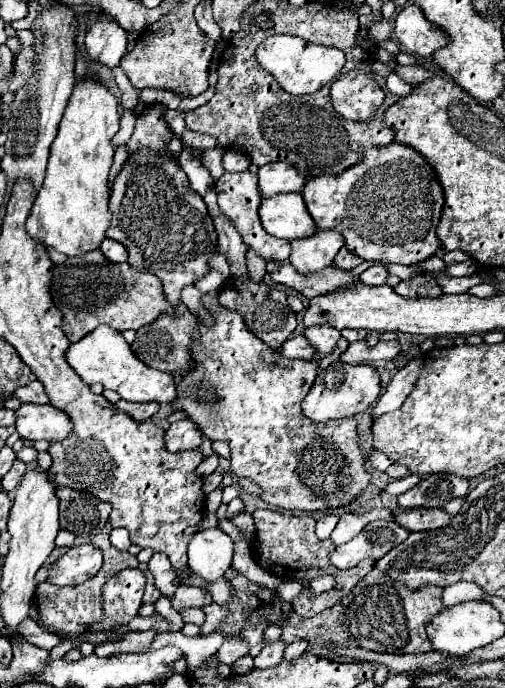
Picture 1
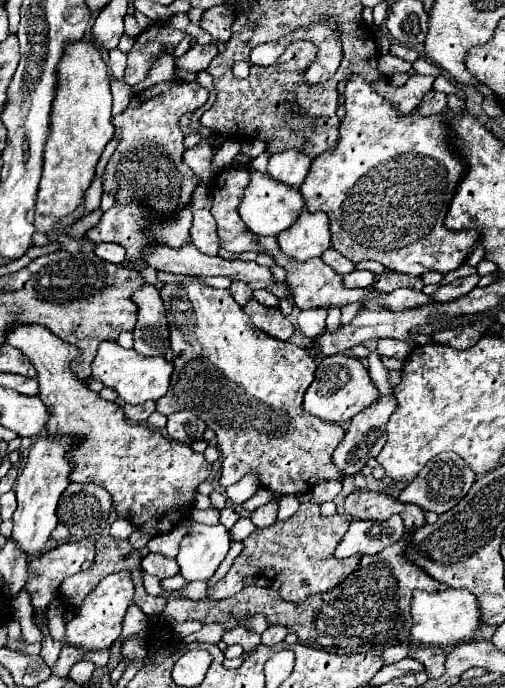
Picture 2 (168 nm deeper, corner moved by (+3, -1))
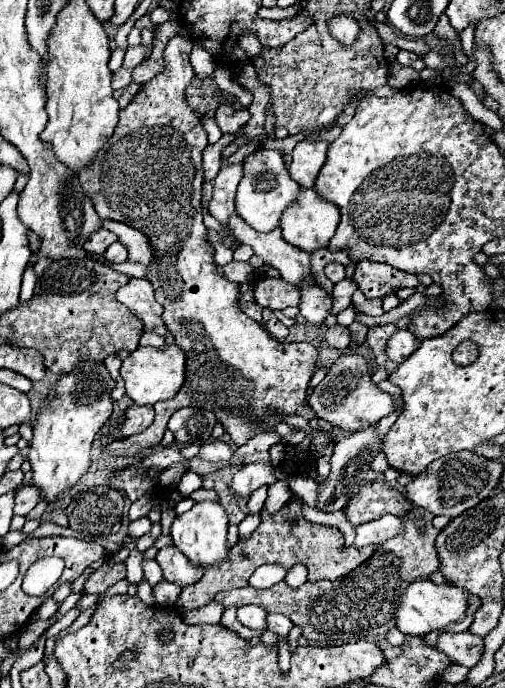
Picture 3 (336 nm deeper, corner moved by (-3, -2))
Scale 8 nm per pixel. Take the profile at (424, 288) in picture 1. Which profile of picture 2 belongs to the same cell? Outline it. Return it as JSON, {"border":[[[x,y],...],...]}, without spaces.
{"border":[[[389,273],[389,275],[375,275],[373,279],[373,289],[375,291],[395,291],[399,287],[409,287],[415,291],[423,289],[423,281],[421,277],[411,277],[411,275],[403,275],[403,273]]]}

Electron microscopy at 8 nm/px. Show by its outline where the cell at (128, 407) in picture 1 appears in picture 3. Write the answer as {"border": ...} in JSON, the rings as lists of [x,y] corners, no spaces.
{"border":[[[129,406],[125,410],[125,426],[123,426],[123,436],[133,436],[149,428],[153,422],[153,406]]]}

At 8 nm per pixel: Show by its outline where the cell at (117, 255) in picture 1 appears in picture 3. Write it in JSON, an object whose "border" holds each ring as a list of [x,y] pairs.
{"border":[[[115,242],[115,244],[111,244],[111,246],[105,250],[103,256],[105,256],[109,262],[119,264],[119,262],[125,262],[125,260],[127,260],[127,248],[123,248],[121,242]]]}

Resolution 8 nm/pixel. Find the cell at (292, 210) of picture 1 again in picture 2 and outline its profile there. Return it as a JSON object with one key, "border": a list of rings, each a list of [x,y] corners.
{"border":[[[251,169],[249,173],[251,173],[249,187],[245,187],[245,195],[243,195],[241,207],[237,211],[251,233],[279,235],[281,231],[285,231],[287,227],[291,227],[297,221],[297,217],[303,209],[303,197],[301,197],[299,189],[293,189],[285,183],[277,183],[275,179],[269,179],[267,173],[261,173],[255,169]]]}

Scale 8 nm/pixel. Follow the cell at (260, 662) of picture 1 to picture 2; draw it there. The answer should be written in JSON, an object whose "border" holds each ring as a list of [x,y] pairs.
{"border":[[[269,625],[269,627],[263,631],[261,641],[263,641],[265,645],[277,645],[277,643],[281,643],[281,641],[285,639],[285,635],[287,635],[285,627],[281,627],[281,625]]]}

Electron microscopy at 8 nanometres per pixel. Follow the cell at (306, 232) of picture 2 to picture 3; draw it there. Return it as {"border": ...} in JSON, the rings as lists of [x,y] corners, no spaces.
{"border":[[[313,188],[301,190],[295,204],[283,214],[283,238],[305,252],[327,248],[339,224],[339,208],[323,200]]]}

